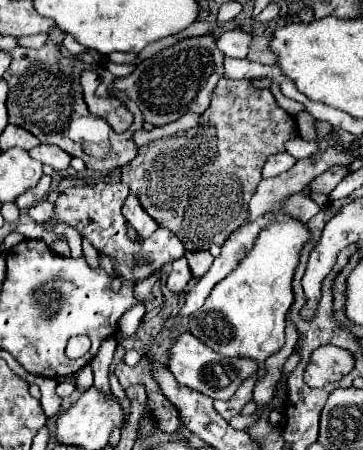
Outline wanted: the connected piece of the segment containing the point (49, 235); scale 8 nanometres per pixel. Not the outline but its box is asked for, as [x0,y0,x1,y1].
[16,222,66,246]

